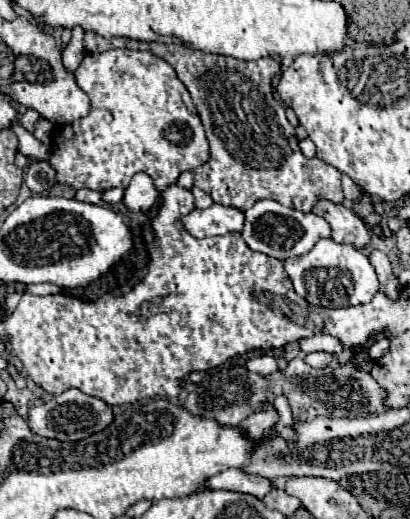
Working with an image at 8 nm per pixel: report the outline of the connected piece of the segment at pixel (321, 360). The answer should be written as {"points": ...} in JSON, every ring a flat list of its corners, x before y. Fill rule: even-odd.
{"points":[[309,353,309,355,305,355,305,363,307,365,311,365,311,367,327,367,329,363,331,363,331,359,333,359,333,355,331,353]]}

